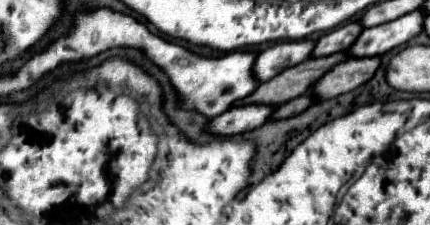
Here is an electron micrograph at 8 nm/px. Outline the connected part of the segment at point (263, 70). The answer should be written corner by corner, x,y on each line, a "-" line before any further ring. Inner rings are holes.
284,41
260,51
254,61
254,77
260,83
272,79
284,69
306,61
312,47
314,47
314,41

